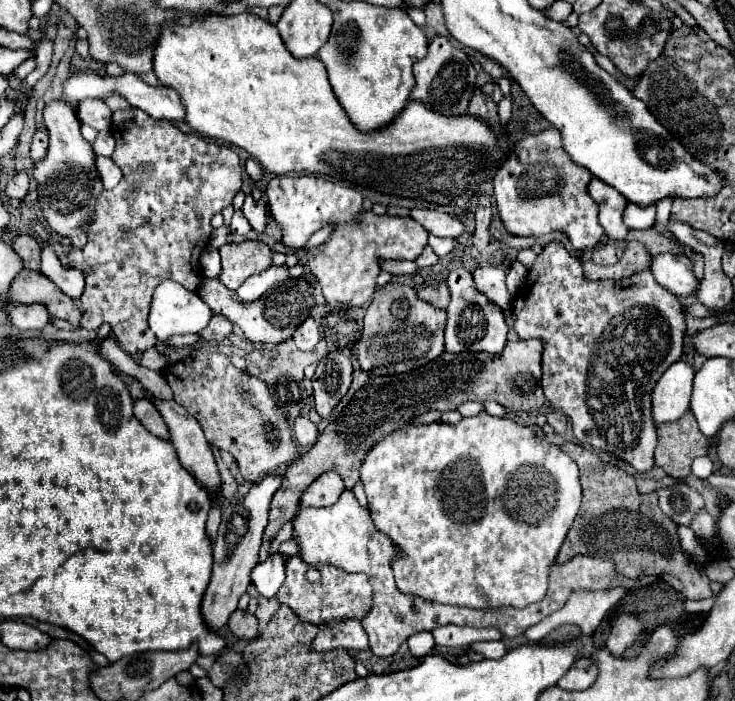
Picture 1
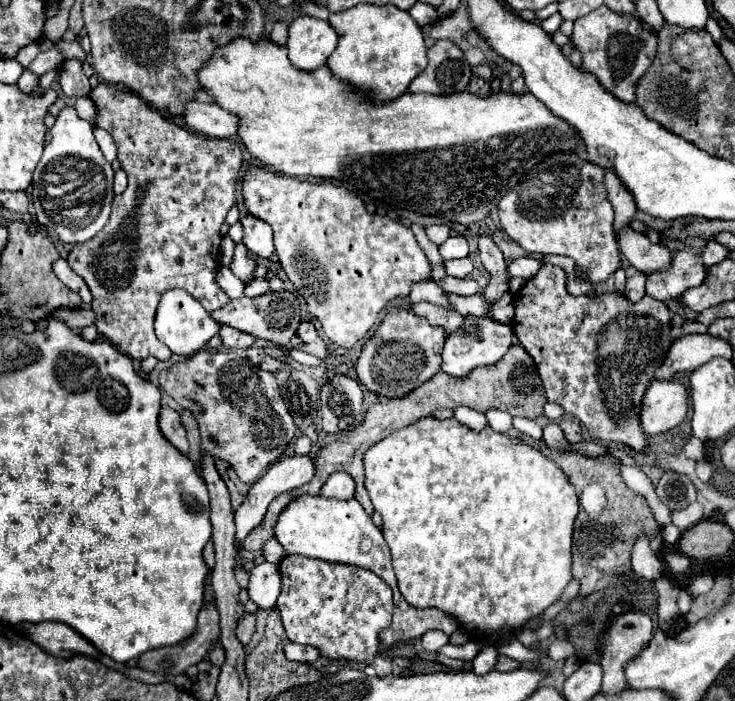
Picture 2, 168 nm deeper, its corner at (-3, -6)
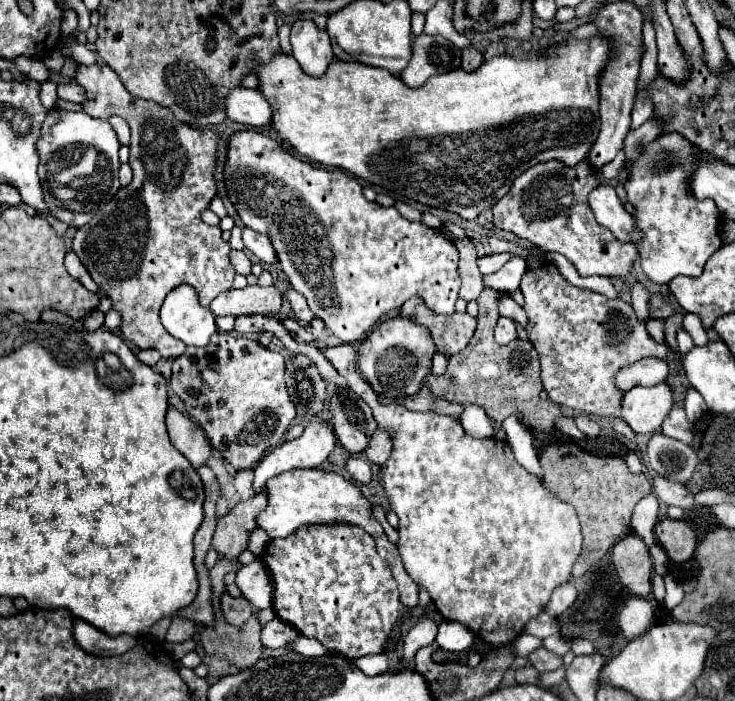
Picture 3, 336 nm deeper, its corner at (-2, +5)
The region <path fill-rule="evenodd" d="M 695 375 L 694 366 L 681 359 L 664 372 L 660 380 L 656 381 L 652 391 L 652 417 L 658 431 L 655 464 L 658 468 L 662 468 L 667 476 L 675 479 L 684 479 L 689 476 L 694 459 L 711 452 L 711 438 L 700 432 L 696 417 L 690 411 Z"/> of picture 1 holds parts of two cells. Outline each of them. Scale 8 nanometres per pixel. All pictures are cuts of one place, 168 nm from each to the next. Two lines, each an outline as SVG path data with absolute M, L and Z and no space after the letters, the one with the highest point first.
M682 359L664 372L652 391L652 417L656 425L679 420L690 411L696 370Z
M691 411L679 420L658 424L657 431L655 464L671 478L686 478L691 474L694 459L711 452L711 438L700 432Z

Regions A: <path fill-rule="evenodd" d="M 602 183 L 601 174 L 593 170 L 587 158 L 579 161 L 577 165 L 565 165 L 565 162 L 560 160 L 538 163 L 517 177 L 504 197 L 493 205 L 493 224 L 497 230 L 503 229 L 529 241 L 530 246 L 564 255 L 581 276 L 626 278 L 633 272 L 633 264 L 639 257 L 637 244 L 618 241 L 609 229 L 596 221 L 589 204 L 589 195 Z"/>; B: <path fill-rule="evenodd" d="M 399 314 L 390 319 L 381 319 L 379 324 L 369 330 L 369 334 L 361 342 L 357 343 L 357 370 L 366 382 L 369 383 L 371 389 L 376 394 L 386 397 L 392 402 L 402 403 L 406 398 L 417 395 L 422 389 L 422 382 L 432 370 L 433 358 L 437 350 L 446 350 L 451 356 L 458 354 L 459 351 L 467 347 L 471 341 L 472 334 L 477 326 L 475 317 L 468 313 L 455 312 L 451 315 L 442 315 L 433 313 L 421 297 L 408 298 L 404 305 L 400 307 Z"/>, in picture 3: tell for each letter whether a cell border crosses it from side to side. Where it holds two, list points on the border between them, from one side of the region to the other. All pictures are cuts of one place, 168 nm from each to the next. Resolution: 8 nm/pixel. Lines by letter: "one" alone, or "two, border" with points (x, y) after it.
A: one
B: two, border (400, 314), (413, 317), (420, 322), (430, 333), (437, 349)

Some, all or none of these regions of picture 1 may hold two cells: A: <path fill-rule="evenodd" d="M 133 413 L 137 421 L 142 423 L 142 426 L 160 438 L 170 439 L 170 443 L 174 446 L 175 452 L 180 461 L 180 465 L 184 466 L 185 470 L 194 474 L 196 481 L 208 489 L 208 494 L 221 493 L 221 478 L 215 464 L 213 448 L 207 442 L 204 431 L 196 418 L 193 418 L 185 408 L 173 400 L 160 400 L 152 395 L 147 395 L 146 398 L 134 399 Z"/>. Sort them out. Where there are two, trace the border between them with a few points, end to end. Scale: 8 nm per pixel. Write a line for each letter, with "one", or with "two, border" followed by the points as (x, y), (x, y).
A: two, border (145, 398), (152, 403), (163, 419), (169, 438)

